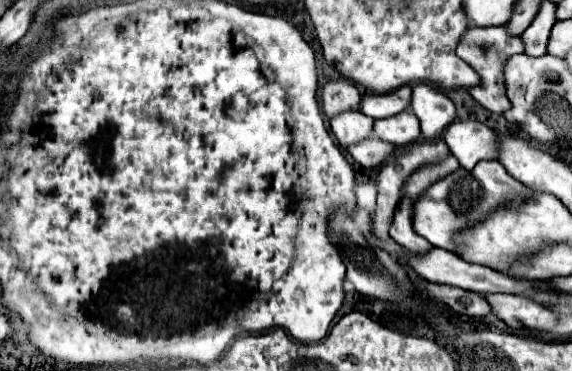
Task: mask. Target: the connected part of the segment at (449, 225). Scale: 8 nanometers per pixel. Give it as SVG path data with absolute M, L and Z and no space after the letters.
M482 160L470 172L460 168L458 172L432 184L414 204L414 230L436 248L454 252L454 230L462 230L462 226L474 226L474 222L482 222L482 218L486 218L486 214L494 210L494 206L498 206L502 198L518 198L522 190L526 190L526 186L514 180L496 160Z

